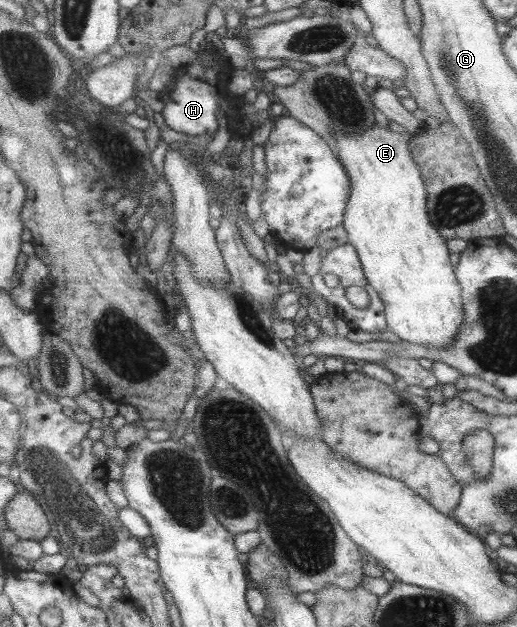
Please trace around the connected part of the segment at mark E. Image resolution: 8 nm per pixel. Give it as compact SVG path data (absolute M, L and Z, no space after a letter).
M376 122L372 128L360 134L336 132L332 137L334 137L334 152L346 169L351 186L347 206L344 206L342 226L347 233L347 243L355 247L356 254L359 255L367 282L375 288L383 300L386 330L410 344L444 350L454 342L456 330L464 318L460 285L448 261L450 258L445 239L428 218L424 181L408 150L407 138L403 134L378 126Z

